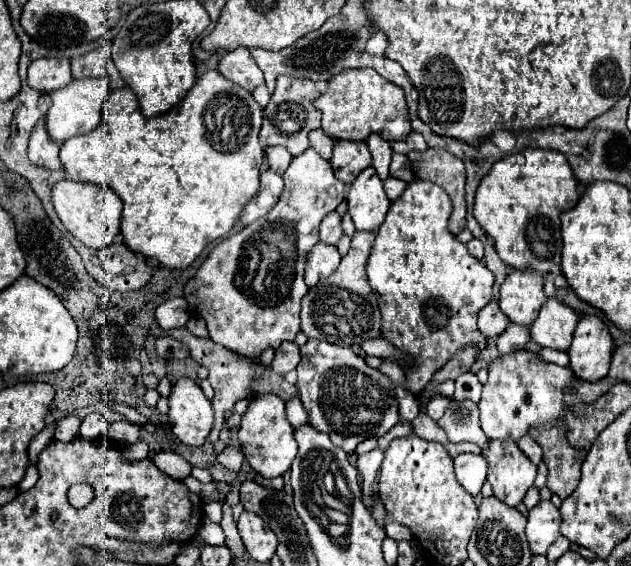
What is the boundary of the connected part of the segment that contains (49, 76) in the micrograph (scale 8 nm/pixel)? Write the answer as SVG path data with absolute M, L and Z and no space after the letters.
M39 58L29 66L27 74L27 84L41 94L65 88L71 80L71 66L67 58Z

